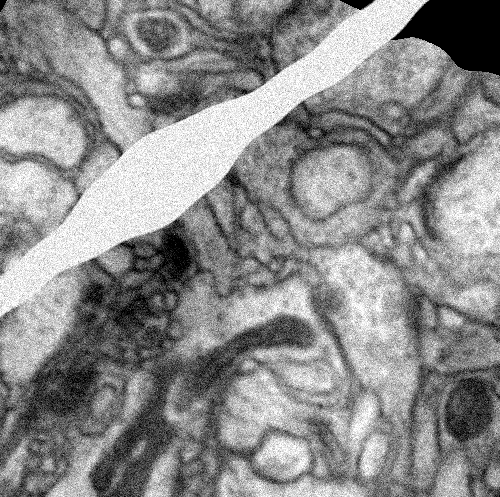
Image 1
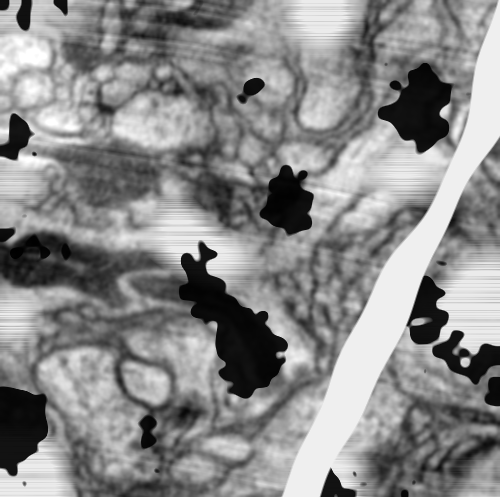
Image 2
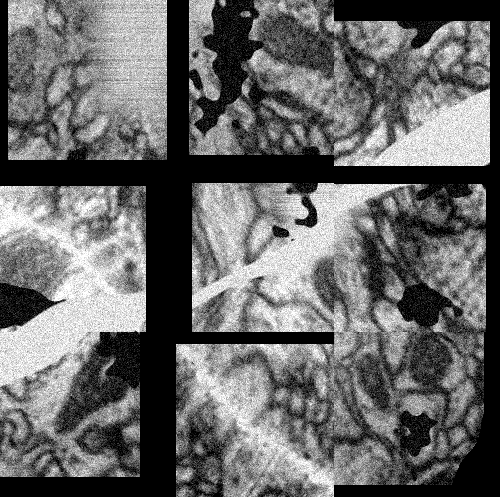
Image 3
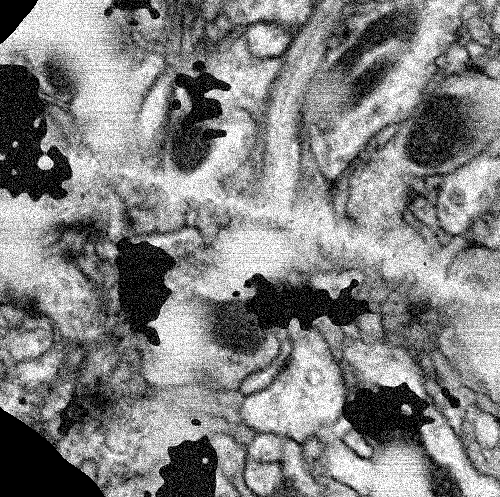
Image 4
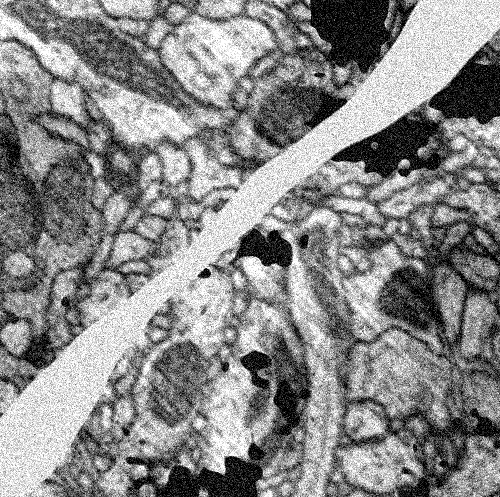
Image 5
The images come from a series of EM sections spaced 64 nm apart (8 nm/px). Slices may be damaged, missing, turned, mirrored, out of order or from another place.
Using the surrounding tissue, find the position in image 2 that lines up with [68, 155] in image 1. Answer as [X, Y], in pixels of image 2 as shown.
[312, 114]

